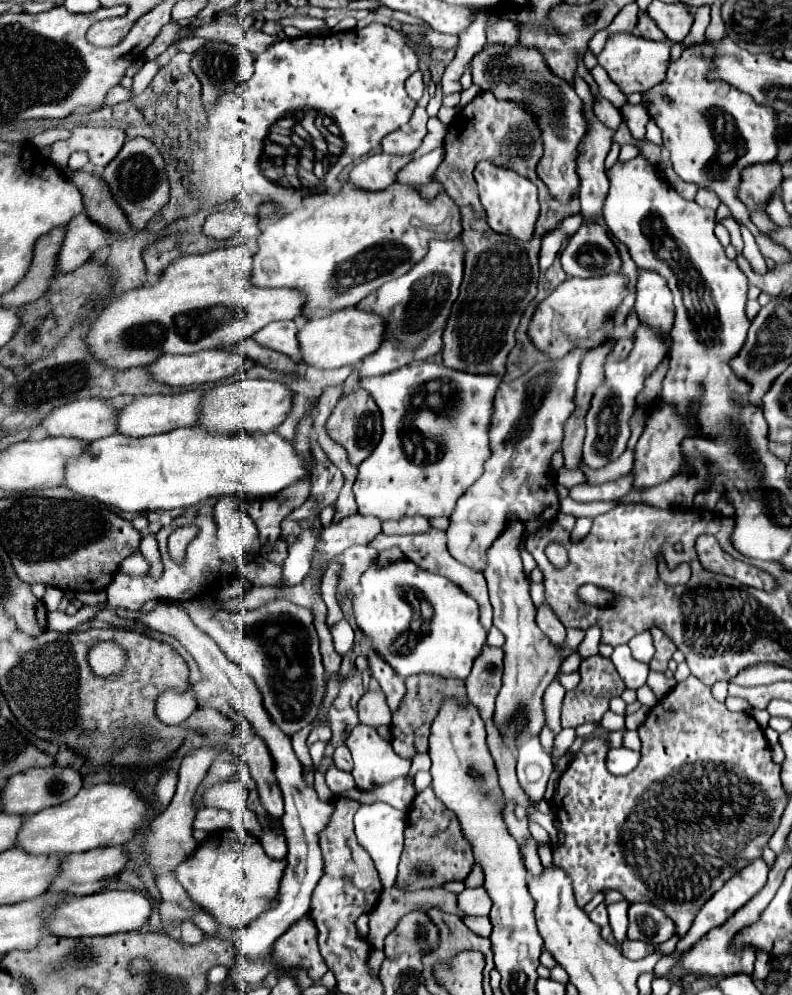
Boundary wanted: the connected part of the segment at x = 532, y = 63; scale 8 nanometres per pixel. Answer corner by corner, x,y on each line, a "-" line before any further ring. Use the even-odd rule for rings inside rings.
486,45
472,59
472,77
480,89
492,91
496,99
530,103
530,111
536,115
544,139
544,157
540,159
538,175
548,185
550,193
566,203
580,185
580,177
576,175
576,155
580,155
580,143
584,141
584,135
588,135
584,101
576,95
574,87
554,77
538,51
524,49
522,45

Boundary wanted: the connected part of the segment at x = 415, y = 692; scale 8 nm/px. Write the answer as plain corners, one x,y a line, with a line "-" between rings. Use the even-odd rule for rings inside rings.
414,675
406,679
406,695
404,695
404,703
400,703
400,709
392,713
392,747
394,751
404,757
404,759
414,759
414,755
418,753
426,753
428,751
428,735
430,735
430,721
436,717
436,701
442,695
442,689
446,687
448,697
454,697
456,701
458,697
458,687
462,687
462,703
466,705
466,687
464,687
464,679
436,679
434,675

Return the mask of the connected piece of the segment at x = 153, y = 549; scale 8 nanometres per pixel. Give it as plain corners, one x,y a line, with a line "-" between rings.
146,533
146,535
142,537
140,551
142,551
142,555
150,561
150,575
161,575
163,573
163,565
160,565
160,555
158,555
156,535

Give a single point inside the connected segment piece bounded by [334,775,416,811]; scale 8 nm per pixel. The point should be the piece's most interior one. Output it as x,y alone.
399,793

